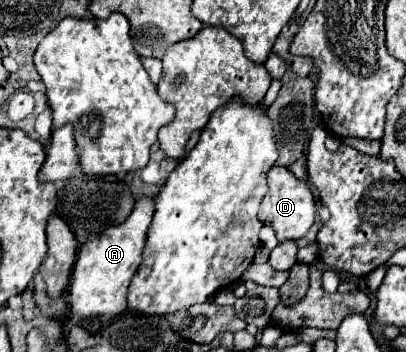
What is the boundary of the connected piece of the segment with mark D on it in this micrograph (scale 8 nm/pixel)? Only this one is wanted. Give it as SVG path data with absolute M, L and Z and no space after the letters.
M274 166L268 172L268 194L262 200L258 218L264 224L270 224L276 230L276 238L280 242L298 240L314 224L314 218L316 218L316 200L314 200L314 194L308 188L308 184L304 180L298 180L288 168Z

